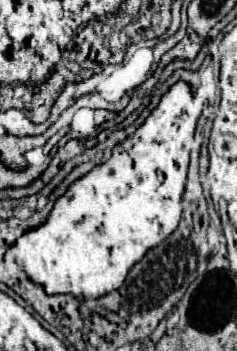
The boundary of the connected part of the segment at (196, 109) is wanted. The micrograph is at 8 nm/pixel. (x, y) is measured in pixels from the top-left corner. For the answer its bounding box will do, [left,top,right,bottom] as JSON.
[16,56,221,298]

